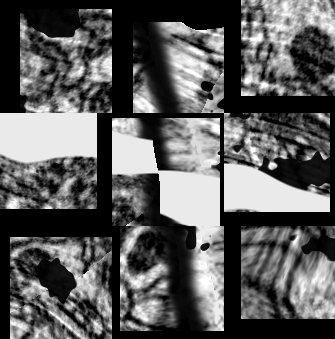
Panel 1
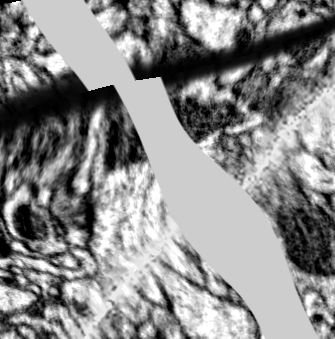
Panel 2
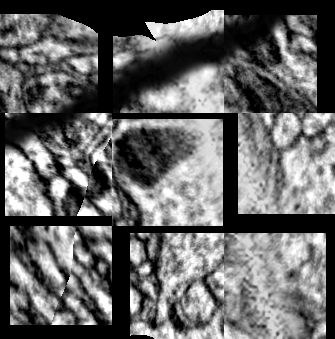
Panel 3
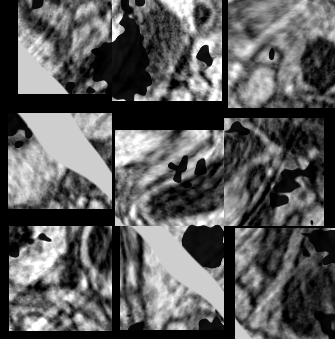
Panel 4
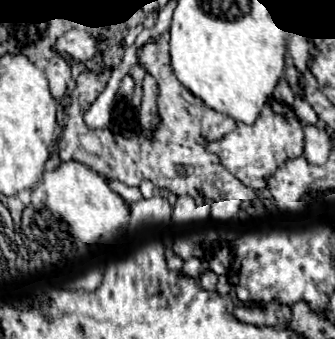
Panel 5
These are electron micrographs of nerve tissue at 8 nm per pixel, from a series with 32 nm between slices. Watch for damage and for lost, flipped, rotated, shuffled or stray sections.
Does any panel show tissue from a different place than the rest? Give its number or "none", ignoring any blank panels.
5

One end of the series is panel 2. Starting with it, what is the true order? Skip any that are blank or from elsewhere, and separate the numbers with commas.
2, 4, 1, 3

